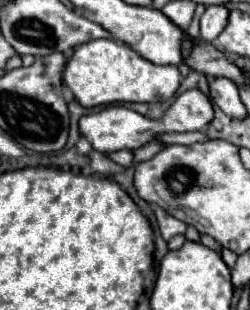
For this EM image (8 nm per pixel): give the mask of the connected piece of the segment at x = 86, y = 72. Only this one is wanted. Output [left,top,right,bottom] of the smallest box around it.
[64,40,180,108]

